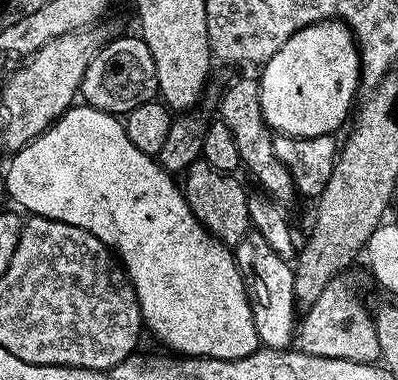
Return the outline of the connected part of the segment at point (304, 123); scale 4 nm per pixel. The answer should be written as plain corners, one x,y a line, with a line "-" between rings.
318,21
297,31
266,61
261,72
257,77
261,115
268,129
285,137
338,134
347,112
349,117
356,104
355,92
361,89
359,47
343,21

